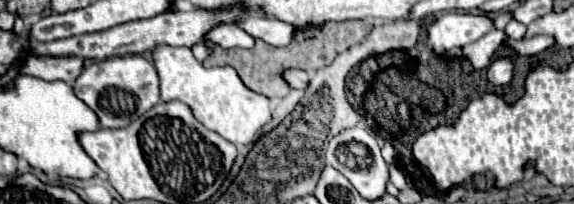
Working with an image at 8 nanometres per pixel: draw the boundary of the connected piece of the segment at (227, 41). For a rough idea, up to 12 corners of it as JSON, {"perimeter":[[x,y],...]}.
{"perimeter":[[219,24],[207,38],[221,48],[253,48],[237,24]]}

